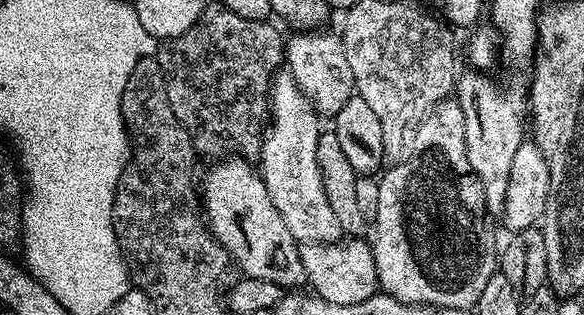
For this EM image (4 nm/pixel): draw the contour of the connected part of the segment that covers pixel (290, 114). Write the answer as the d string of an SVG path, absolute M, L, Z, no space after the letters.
M281 69L272 77L271 84L271 118L263 131L261 139L261 151L259 154L259 170L261 178L267 185L267 193L283 213L283 221L287 221L287 229L301 243L336 243L342 238L343 232L339 225L339 217L335 217L331 210L331 201L327 201L327 193L323 189L323 177L319 173L319 161L317 160L317 142L323 133L320 127L319 116L313 109L313 103L299 89L299 85L293 80L288 70Z

